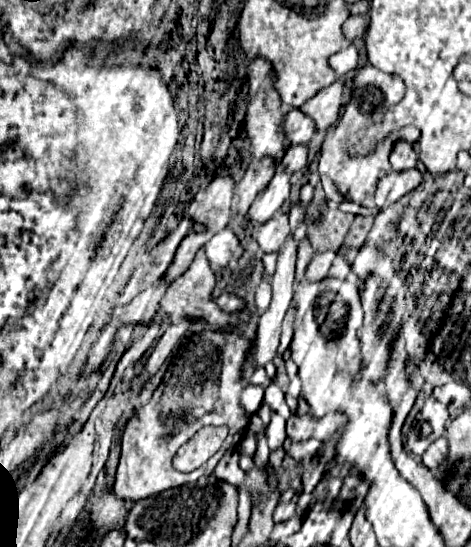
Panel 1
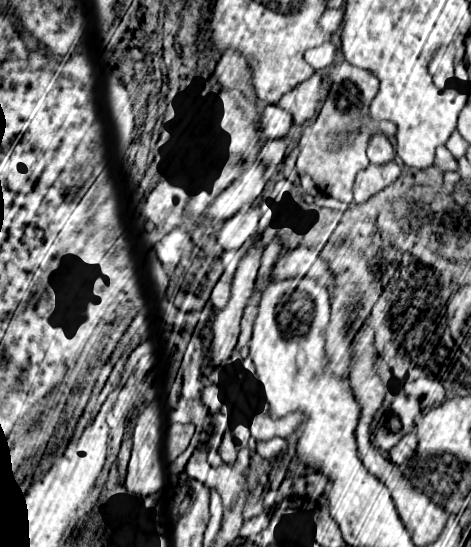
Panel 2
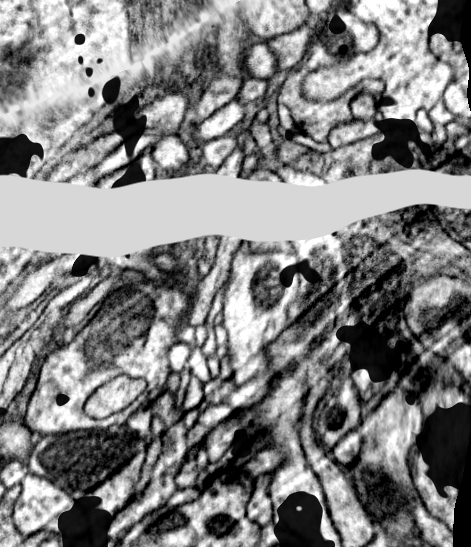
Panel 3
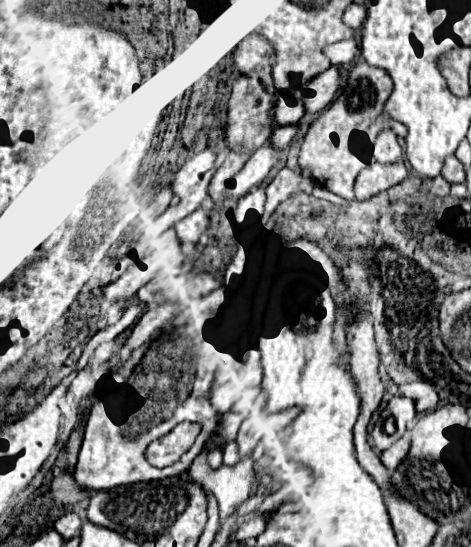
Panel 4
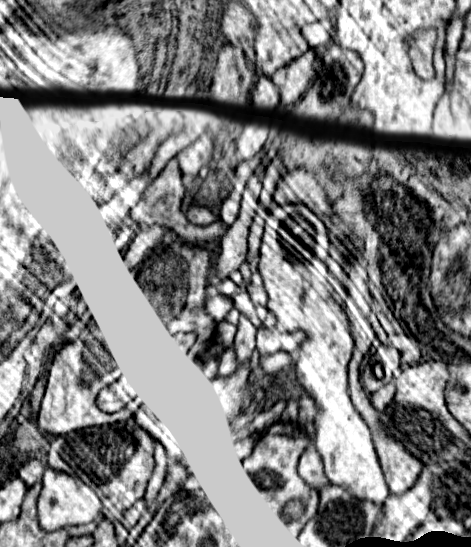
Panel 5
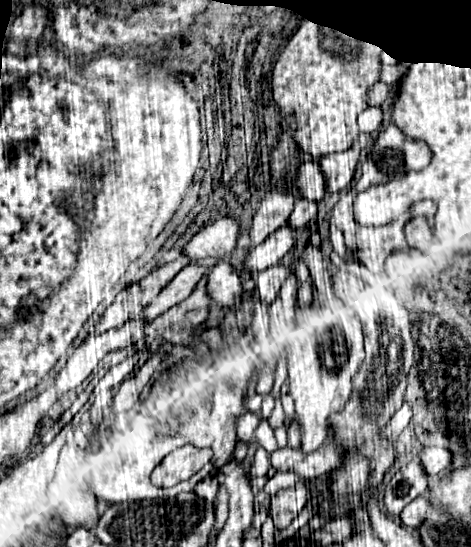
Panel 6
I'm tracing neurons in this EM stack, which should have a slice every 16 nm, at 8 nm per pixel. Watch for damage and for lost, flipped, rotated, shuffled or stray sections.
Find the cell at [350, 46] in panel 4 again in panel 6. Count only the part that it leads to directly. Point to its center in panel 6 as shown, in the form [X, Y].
[370, 120]

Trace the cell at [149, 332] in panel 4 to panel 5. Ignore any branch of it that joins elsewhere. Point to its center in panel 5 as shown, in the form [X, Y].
[143, 242]

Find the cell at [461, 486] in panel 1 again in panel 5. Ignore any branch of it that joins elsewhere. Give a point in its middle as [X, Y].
[420, 422]

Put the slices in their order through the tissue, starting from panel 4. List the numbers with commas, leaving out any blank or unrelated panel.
4, 5, 2, 1, 3, 6

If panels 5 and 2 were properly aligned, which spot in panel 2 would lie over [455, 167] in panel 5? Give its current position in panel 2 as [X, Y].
[460, 231]

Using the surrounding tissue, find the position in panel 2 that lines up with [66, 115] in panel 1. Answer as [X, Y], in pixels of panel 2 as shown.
[83, 107]

